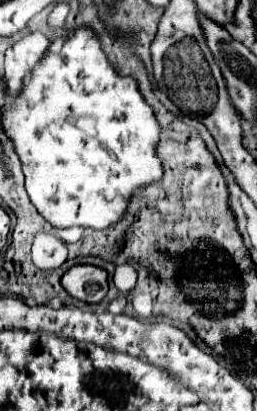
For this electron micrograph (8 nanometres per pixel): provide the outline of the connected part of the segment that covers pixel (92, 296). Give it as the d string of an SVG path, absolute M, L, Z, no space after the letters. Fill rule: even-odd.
M75 265L63 277L61 285L75 297L89 305L101 303L107 295L107 271L95 265Z

